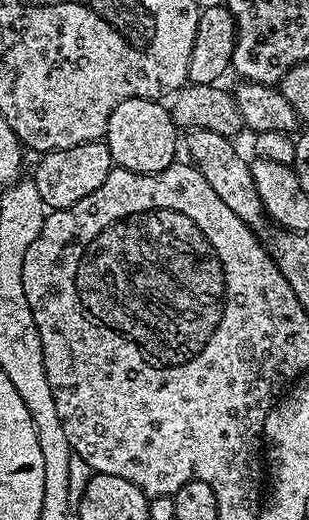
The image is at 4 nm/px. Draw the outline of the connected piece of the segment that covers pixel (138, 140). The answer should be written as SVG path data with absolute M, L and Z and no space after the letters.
M128 98L128 102L120 102L120 106L112 110L104 142L117 167L133 172L159 172L175 163L177 156L174 155L178 148L180 152L180 130L174 125L170 109L165 103L144 98Z

